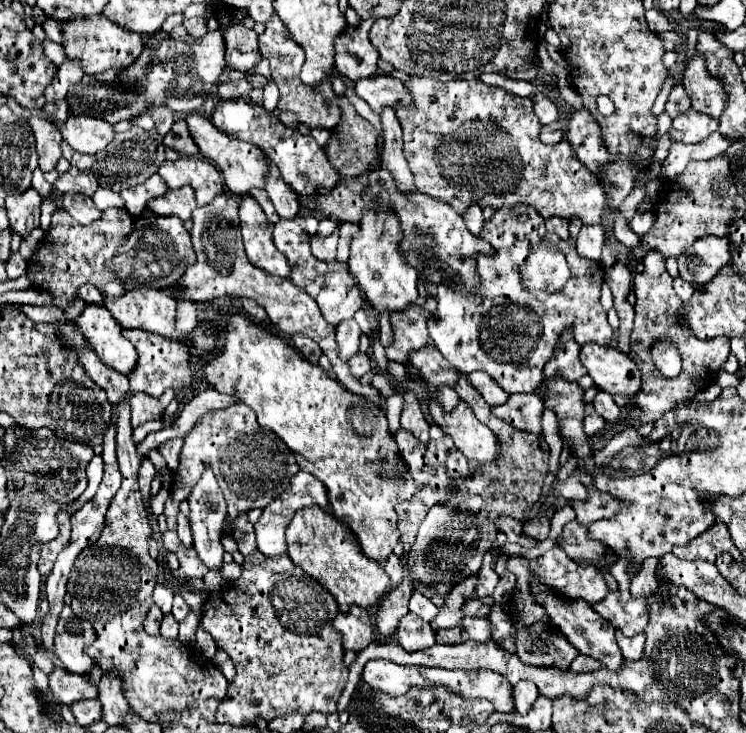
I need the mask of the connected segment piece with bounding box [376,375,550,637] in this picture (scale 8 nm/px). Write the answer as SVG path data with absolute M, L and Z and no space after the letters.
M460 375L454 389L458 391L460 399L470 405L478 421L488 425L498 435L502 443L500 459L494 465L478 467L470 477L462 479L458 495L444 505L432 507L426 519L422 521L416 543L412 545L412 551L410 551L412 573L406 573L404 581L396 589L384 595L384 601L376 615L378 631L384 637L392 635L398 621L408 613L408 599L412 595L412 579L418 579L424 583L436 583L436 591L440 595L446 595L454 583L458 583L466 575L476 573L480 569L484 553L490 551L490 543L500 533L496 529L496 517L500 513L508 513L510 517L524 521L528 511L532 511L534 505L538 503L544 479L548 475L550 449L548 449L548 443L542 441L540 435L522 433L514 429L512 425L506 425L506 421L494 417L486 401L482 401L478 391L466 381L464 375Z

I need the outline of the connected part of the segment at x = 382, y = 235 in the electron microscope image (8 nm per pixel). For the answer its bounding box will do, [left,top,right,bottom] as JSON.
[348,211,418,313]

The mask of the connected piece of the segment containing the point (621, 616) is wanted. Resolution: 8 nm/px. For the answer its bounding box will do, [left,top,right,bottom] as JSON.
[592,593,648,637]

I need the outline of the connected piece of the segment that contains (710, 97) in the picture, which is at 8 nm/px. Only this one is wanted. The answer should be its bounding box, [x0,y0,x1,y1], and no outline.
[682,53,726,117]

